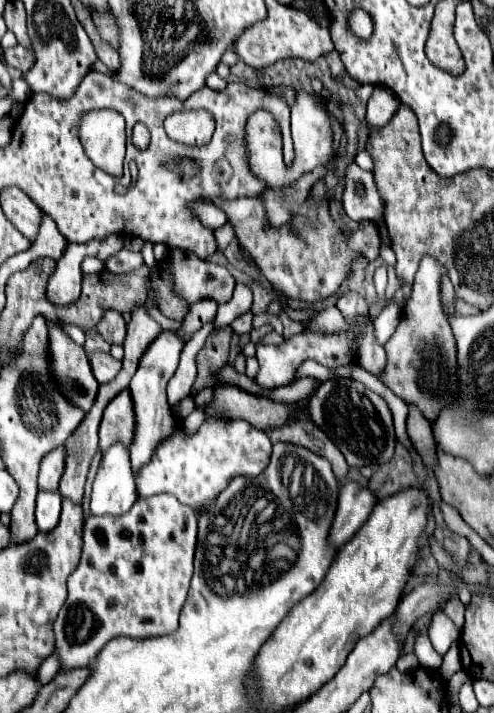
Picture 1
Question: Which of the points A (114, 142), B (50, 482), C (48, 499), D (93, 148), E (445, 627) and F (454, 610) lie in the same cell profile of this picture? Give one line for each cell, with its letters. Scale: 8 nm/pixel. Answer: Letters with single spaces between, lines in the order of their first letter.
A D
B
C
E
F

